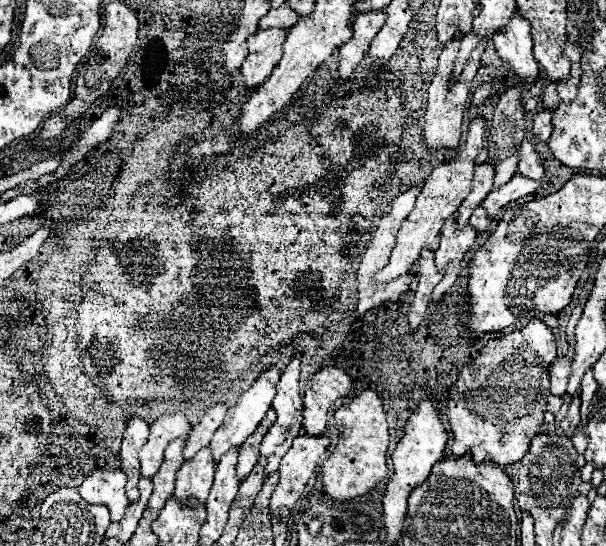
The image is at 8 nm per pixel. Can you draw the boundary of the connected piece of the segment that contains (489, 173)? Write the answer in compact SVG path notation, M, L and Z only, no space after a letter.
M483 162L475 168L475 178L473 178L473 190L471 194L463 200L459 206L459 218L457 224L465 226L473 214L473 210L485 200L485 196L493 190L493 178L495 178L495 166L491 162Z

